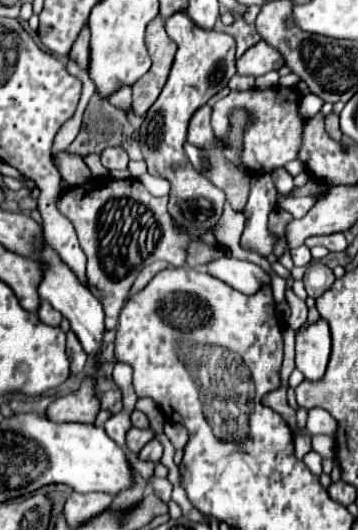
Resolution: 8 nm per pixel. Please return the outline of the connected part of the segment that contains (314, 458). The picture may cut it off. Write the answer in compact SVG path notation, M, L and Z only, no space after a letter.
M315 451L307 453L307 455L303 457L303 463L311 469L313 475L321 475L321 457L319 457Z

